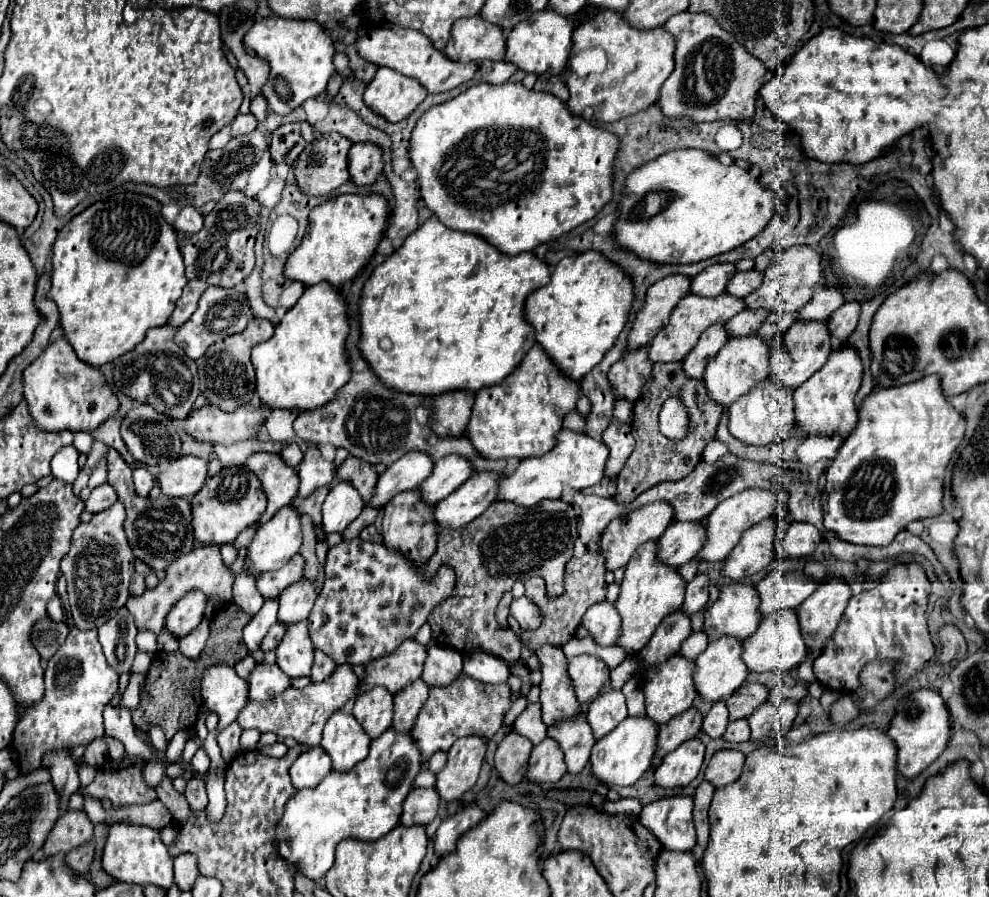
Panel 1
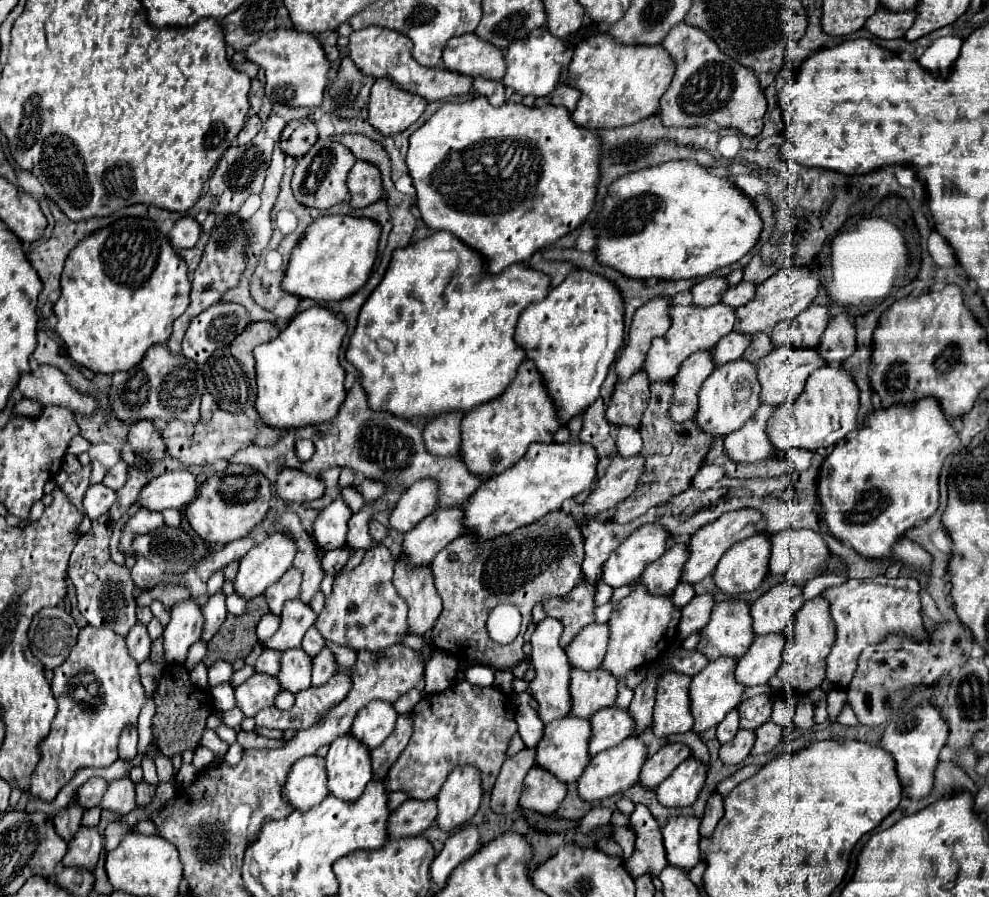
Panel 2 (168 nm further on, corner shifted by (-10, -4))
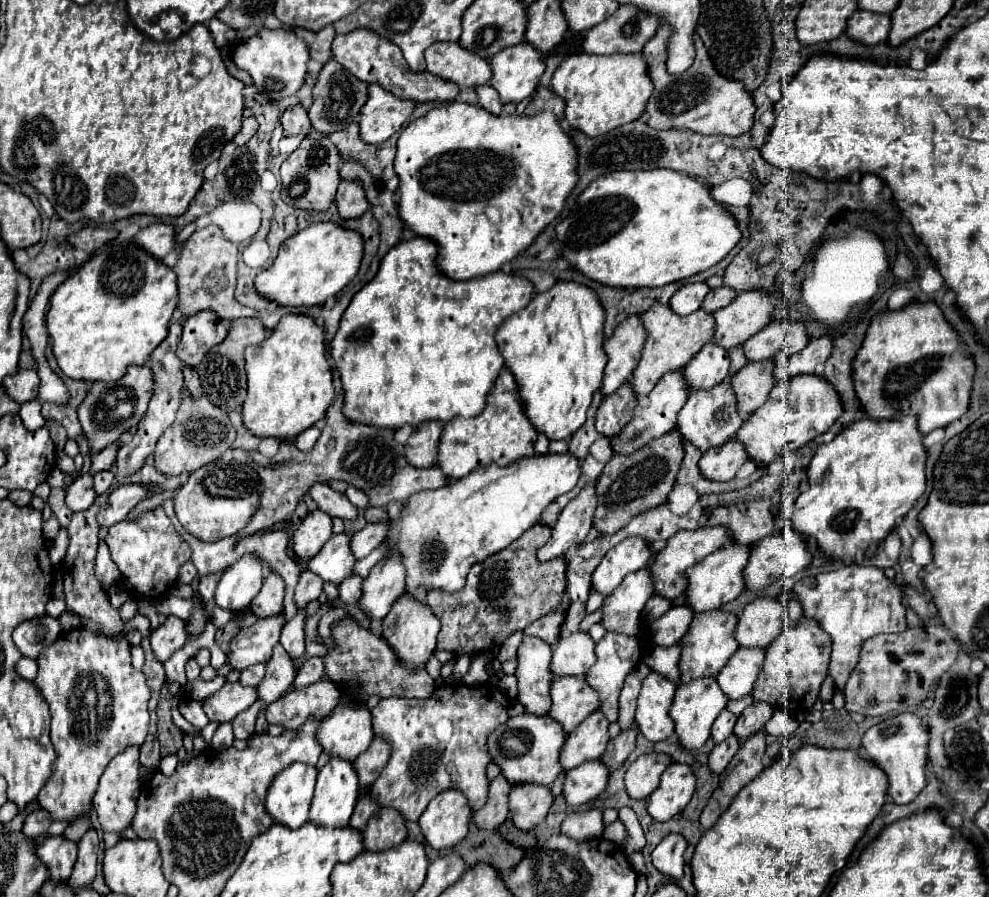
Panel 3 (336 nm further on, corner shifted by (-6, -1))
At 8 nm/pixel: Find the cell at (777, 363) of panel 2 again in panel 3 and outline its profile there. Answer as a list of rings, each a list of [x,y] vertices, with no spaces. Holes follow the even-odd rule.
[[[774,360],[748,362],[740,372],[736,372],[730,380],[730,388],[736,396],[736,410],[744,414],[752,414],[766,400],[768,392],[774,388]]]

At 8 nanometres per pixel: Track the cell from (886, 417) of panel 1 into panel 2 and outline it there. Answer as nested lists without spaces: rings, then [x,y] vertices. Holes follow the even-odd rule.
[[[924,397],[914,405],[896,405],[874,411],[864,425],[852,433],[844,445],[836,445],[822,463],[818,499],[824,509],[828,531],[864,557],[890,557],[896,541],[908,529],[924,523],[938,509],[940,471],[946,457],[952,455],[958,445],[960,437],[952,427],[952,421],[946,421],[946,413],[938,409],[938,401],[934,401],[934,397]]]

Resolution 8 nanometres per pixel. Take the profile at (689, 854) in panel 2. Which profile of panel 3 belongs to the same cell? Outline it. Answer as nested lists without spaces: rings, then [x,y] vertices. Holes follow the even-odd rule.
[[[668,834],[652,852],[652,864],[668,878],[678,880],[684,876],[686,840],[680,834]]]

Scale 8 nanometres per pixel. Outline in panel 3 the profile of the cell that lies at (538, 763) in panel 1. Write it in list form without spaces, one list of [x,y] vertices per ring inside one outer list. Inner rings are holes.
[[[520,784],[514,786],[508,800],[508,818],[514,822],[520,830],[532,830],[536,824],[540,824],[554,798],[546,786],[538,784]]]

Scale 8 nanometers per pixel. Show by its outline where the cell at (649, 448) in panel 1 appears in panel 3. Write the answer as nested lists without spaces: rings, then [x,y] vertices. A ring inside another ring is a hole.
[[[678,432],[664,434],[630,456],[612,458],[604,466],[596,482],[598,504],[596,504],[592,526],[600,534],[614,534],[622,526],[626,526],[634,516],[650,508],[656,508],[658,504],[664,504],[670,490],[674,488],[682,458],[684,458],[684,448],[682,448],[682,436]]]

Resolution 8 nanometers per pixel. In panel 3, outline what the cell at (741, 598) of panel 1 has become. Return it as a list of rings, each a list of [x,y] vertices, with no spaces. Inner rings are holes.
[[[712,610],[706,614],[694,614],[686,636],[682,638],[682,656],[680,656],[680,682],[690,682],[704,676],[716,676],[718,670],[728,662],[728,658],[738,650],[734,638],[738,618],[724,610]]]

